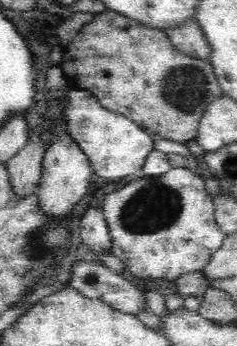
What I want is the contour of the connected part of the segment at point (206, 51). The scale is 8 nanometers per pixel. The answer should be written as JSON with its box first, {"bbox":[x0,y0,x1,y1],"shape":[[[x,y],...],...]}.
{"bbox":[166,20,212,63],"shape":[[[196,20],[184,27],[168,30],[166,35],[170,38],[171,43],[183,54],[187,54],[193,59],[211,63],[212,49],[209,47],[206,34]]]}

